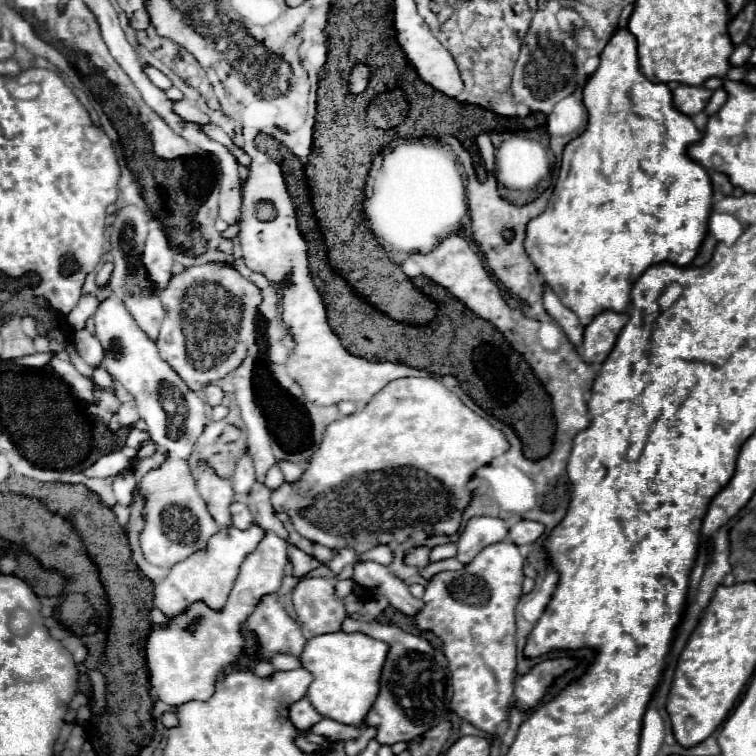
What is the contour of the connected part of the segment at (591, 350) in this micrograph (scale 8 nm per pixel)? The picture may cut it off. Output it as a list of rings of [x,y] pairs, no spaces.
[[[605,310],[597,314],[589,326],[585,326],[583,334],[583,348],[581,354],[585,362],[603,362],[607,354],[611,352],[611,346],[615,344],[615,338],[619,336],[619,330],[627,322],[625,312],[613,312]]]

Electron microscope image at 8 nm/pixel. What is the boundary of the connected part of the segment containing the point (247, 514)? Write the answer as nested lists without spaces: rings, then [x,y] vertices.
[[[233,502],[231,504],[231,516],[233,516],[233,526],[239,528],[239,530],[247,530],[249,526],[255,524],[255,518],[253,518],[251,510],[243,502]]]

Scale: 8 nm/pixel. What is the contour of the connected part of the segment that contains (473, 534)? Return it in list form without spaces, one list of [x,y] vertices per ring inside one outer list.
[[[471,518],[457,542],[457,560],[463,564],[471,564],[483,548],[503,542],[507,534],[509,524],[501,518]]]

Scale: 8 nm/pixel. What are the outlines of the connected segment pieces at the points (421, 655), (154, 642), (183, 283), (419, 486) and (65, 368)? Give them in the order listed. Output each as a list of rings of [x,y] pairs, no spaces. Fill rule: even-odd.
[[[345,618],[343,632],[361,632],[371,638],[383,640],[389,644],[389,656],[383,666],[381,690],[379,696],[369,710],[365,722],[369,726],[377,726],[377,740],[381,744],[395,744],[401,740],[411,740],[419,734],[425,734],[429,728],[437,726],[441,720],[449,716],[451,706],[451,672],[447,668],[447,658],[441,650],[435,650],[427,640],[417,634],[405,632],[395,624],[379,624],[367,622],[363,618],[353,620]]]
[[[265,532],[257,548],[243,560],[227,606],[221,614],[207,610],[203,604],[193,604],[189,606],[187,614],[169,622],[167,628],[153,626],[151,636],[147,638],[147,666],[151,670],[153,698],[163,700],[171,706],[181,706],[193,700],[211,700],[215,692],[215,678],[227,664],[235,662],[241,656],[243,636],[239,624],[247,620],[247,614],[251,614],[255,602],[259,602],[261,596],[275,594],[283,582],[287,566],[285,550],[285,542],[275,532]],[[195,618],[199,618],[195,632],[187,632],[187,624]]]
[[[207,262],[173,274],[161,290],[165,320],[159,330],[159,354],[191,390],[221,380],[243,364],[249,350],[257,346],[255,318],[263,302],[261,290],[241,276],[231,264]]]
[[[425,376],[425,378],[399,378],[395,382],[389,382],[361,412],[343,416],[339,420],[335,420],[327,426],[321,448],[313,454],[311,458],[311,466],[307,466],[307,470],[303,472],[301,480],[295,484],[283,484],[279,490],[273,490],[271,500],[277,512],[287,512],[295,530],[305,536],[311,542],[323,544],[331,550],[341,550],[341,548],[351,548],[355,554],[363,554],[379,544],[391,544],[391,542],[407,542],[411,538],[415,538],[417,534],[423,536],[453,536],[459,530],[459,522],[463,516],[463,510],[471,504],[473,500],[473,490],[469,488],[471,478],[475,476],[475,472],[481,466],[487,466],[495,456],[505,454],[509,450],[509,442],[505,438],[505,434],[495,428],[489,420],[485,420],[483,416],[479,416],[477,412],[473,412],[469,406],[463,404],[463,400],[453,392],[447,390],[435,376]]]
[[[51,354],[51,360],[49,360],[47,366],[49,366],[61,380],[65,380],[73,390],[77,390],[77,392],[83,394],[85,398],[91,398],[93,384],[91,384],[85,376],[81,376],[67,358],[61,358],[59,354]]]

